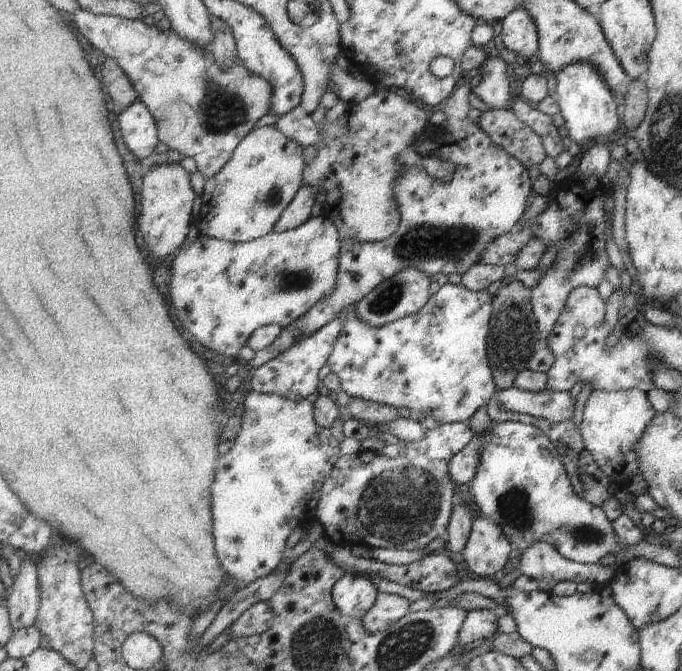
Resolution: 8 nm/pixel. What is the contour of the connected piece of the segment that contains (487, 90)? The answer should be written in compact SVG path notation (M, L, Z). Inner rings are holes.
M487 58L487 63L482 66L482 81L472 90L489 110L509 110L507 105L513 92L507 76L508 64L503 59Z

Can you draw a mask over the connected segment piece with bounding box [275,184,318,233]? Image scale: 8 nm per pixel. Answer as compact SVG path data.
M303 185L276 224L275 232L284 233L303 226L311 218L318 190L313 185Z

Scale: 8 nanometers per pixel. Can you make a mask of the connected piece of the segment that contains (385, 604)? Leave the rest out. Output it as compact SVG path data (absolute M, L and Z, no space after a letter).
M380 593L374 608L362 618L364 627L370 633L389 628L394 622L407 616L411 602L399 594Z

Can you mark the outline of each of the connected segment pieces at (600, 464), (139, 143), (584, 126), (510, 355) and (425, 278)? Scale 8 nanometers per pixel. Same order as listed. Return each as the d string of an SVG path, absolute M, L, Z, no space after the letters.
M591 390L583 408L583 417L579 424L579 431L583 445L597 468L609 478L610 483L623 491L629 478L639 473L637 462L637 442L649 420L653 420L655 412L649 405L645 394L641 390Z
M135 101L118 115L118 124L127 146L139 158L147 158L157 150L160 141L158 124L148 106Z
M571 62L564 70L557 72L555 77L557 82L555 94L558 96L560 112L568 132L568 141L573 149L583 148L589 140L595 140L597 136L603 136L604 140L599 142L607 144L605 132L615 132L615 128L618 128L619 108L615 106L612 91L609 90L598 68L591 62Z
M516 278L503 285L493 300L491 332L487 338L489 365L499 389L509 389L515 384L517 374L527 370L527 362L541 346L539 326L533 312L531 289Z
M415 267L406 268L399 274L396 274L393 278L384 280L381 285L371 292L371 294L365 296L361 302L358 302L356 310L358 317L372 327L384 327L392 322L411 316L412 314L419 312L429 302L429 299L431 298L431 292L429 292L431 282L432 278L423 271L420 271Z

